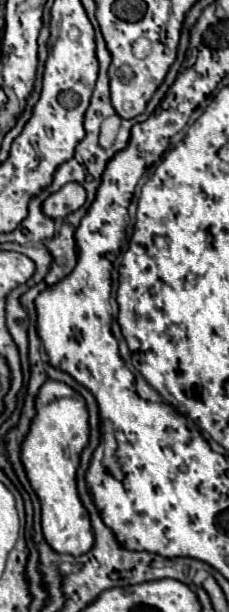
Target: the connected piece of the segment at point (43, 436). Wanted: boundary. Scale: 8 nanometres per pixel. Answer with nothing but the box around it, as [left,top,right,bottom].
[21,381,95,557]

